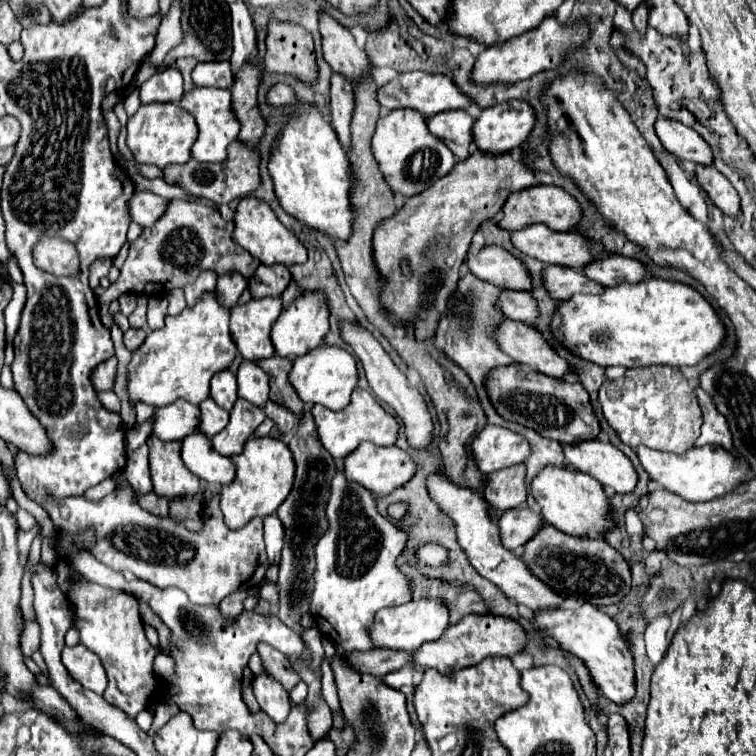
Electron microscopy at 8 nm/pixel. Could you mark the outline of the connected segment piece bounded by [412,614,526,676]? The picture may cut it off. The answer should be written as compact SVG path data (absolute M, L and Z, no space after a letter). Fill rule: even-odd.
M492 614L464 616L464 620L460 620L458 624L448 626L444 630L444 636L440 636L440 640L428 642L428 644L424 644L424 648L418 648L414 652L412 662L416 668L422 668L422 670L434 668L446 676L460 668L474 666L488 656L508 656L510 658L522 650L524 640L526 640L526 636L524 636L522 626L510 618L492 616Z

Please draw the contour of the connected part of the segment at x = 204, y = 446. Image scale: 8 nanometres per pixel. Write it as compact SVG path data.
M194 432L182 440L182 460L200 480L208 484L228 484L236 468L230 458L218 454L206 434Z

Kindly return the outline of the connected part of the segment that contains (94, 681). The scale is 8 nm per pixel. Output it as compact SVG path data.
M76 644L74 648L62 650L62 664L66 666L68 674L78 680L86 690L92 690L96 694L102 694L106 688L106 672L100 664L100 658L84 648L82 644Z

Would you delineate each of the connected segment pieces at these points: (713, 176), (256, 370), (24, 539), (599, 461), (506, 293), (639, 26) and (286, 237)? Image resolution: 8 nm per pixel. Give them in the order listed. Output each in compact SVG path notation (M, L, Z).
M696 166L696 180L702 186L702 190L710 196L710 200L728 216L736 216L740 210L740 198L736 196L736 190L732 184L728 184L726 176L716 172L714 166Z
M244 360L236 372L236 378L240 398L256 406L264 406L268 402L268 376L256 362Z
M36 526L34 530L30 530L30 532L24 532L24 530L20 530L20 532L18 532L18 548L20 548L20 564L24 564L24 556L28 556L28 550L30 550L30 544L32 544L32 540L34 540L36 532L38 532L38 526Z
M594 438L576 444L564 444L562 452L572 468L588 472L602 486L610 486L620 494L632 492L636 486L638 476L632 462L610 442Z
M502 290L496 306L502 310L502 314L510 320L520 320L526 324L534 324L538 320L538 308L536 300L530 292L518 292L518 290Z
M640 4L634 14L632 14L632 22L634 22L634 28L644 34L646 28L648 28L648 10L646 10L646 4Z
M246 196L246 198L242 198L238 202L236 214L234 214L232 240L238 246L242 246L244 250L248 250L262 264L284 264L284 266L292 266L292 264L302 264L308 258L306 256L306 248L296 238L296 234L292 234L288 228L284 228L280 224L280 220L276 218L276 214L272 212L272 208L264 200L258 200L254 196Z

